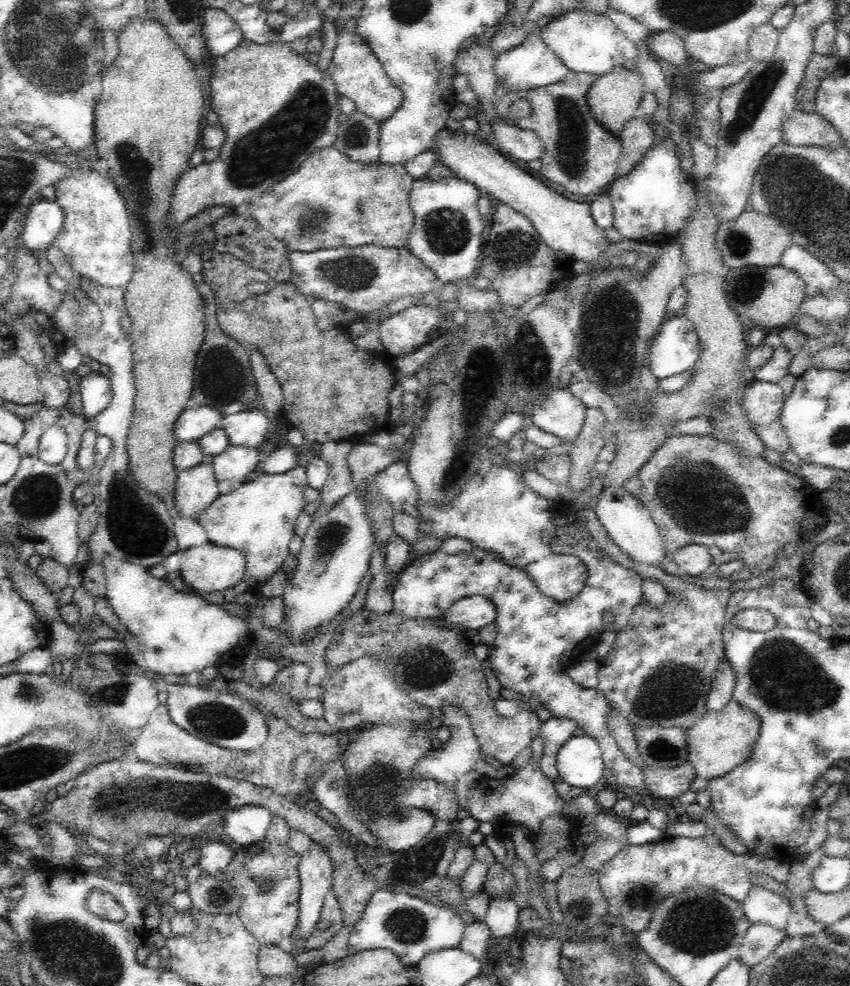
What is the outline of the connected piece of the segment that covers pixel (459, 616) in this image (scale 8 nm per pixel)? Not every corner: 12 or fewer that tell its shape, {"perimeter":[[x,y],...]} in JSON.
{"perimeter":[[481,594],[454,602],[447,626],[479,629],[495,620],[494,603]]}

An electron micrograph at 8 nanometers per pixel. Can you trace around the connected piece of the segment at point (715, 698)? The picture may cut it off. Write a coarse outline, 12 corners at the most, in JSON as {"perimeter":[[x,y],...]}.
{"perimeter":[[725,656],[714,670],[707,710],[733,698],[736,673]]}

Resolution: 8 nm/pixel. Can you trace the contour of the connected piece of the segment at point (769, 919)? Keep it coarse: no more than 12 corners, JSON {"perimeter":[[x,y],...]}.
{"perimeter":[[753,885],[743,901],[750,923],[787,926],[791,905],[782,891]]}

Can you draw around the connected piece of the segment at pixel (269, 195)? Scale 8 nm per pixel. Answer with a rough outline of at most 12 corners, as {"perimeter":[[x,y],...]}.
{"perimeter":[[337,148],[249,203],[288,252],[407,246],[405,163]]}

